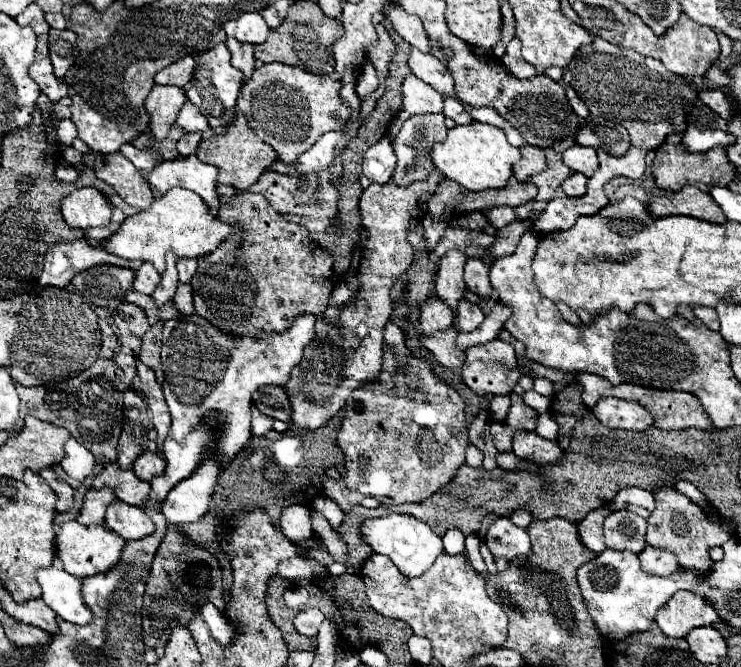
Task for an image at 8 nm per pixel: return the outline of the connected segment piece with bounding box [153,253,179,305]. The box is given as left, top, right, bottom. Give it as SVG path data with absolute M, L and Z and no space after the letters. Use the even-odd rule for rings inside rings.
M167 253L165 261L167 261L167 269L161 275L161 281L153 293L153 299L157 305L165 305L167 301L171 301L177 291L177 285L179 285L179 277L177 277L177 269L175 269L175 263L177 263L175 253Z

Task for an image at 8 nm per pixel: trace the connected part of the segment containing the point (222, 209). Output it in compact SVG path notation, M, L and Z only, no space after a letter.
M235 193L235 195L221 195L221 205L217 211L217 219L225 221L229 225L237 225L241 229L241 237L229 237L229 241L223 241L217 251L209 253L209 257L201 257L199 269L191 279L193 287L193 301L195 311L209 319L213 325L223 329L225 333L281 333L285 331L297 315L311 313L319 315L325 313L327 301L331 297L333 285L337 281L337 275L333 271L333 257L327 249L319 247L307 229L283 219L281 213L277 213L265 195L261 193Z

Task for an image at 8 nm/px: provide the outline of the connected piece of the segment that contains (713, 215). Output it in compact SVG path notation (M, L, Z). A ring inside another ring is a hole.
M683 187L681 191L665 193L663 197L651 193L651 201L647 205L651 217L667 217L667 215L687 215L709 223L725 223L725 215L719 205L697 187Z

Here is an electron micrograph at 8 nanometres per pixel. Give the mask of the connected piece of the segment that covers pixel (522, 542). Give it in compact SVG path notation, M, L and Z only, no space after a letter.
M497 519L485 533L487 547L493 557L503 557L507 561L515 557L529 555L531 543L525 529L511 523L511 519Z

